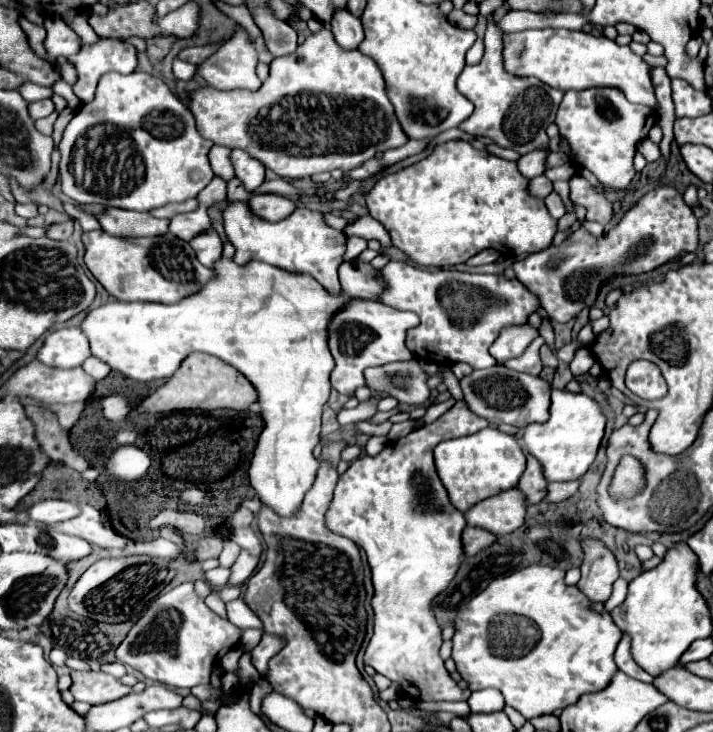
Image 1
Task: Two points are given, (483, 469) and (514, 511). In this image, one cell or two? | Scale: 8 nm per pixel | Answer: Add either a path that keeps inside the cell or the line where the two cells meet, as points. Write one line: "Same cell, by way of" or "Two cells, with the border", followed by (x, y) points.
Two cells, with the border (463, 512), (475, 506), (478, 502), (490, 498), (490, 496), (495, 496), (500, 492), (516, 487)

